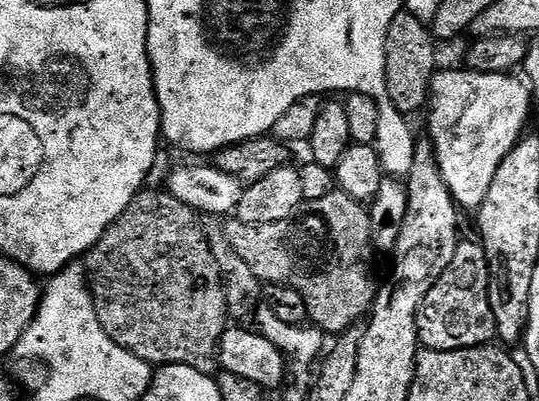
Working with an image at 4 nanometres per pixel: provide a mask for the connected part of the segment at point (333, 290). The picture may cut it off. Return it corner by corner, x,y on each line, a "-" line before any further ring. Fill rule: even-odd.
334,190
320,200
311,201
303,210
297,211
295,216
282,222
251,224
232,218
223,227
225,234
228,235
230,247
237,252
239,258
242,258
242,262
246,262
246,266
259,280
265,285
283,284
302,294
306,302
308,320
321,332
343,334
355,325
352,324
355,320
363,321
371,313
378,284
372,281
372,272
368,269
372,252
374,253
372,217
369,209
361,201
350,198
345,192
-
320,251
328,252
324,265
320,265
320,260
316,257

